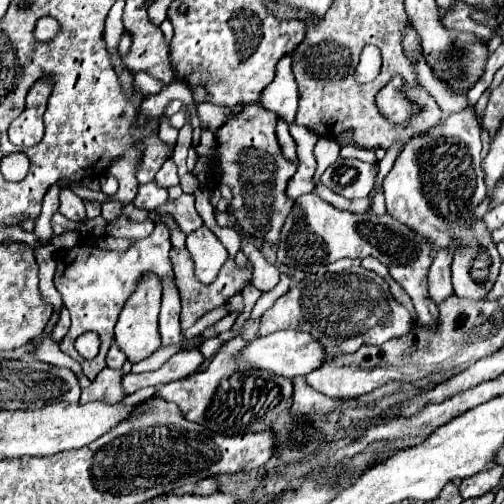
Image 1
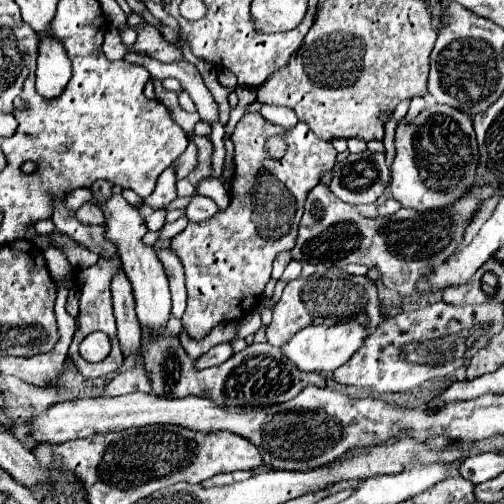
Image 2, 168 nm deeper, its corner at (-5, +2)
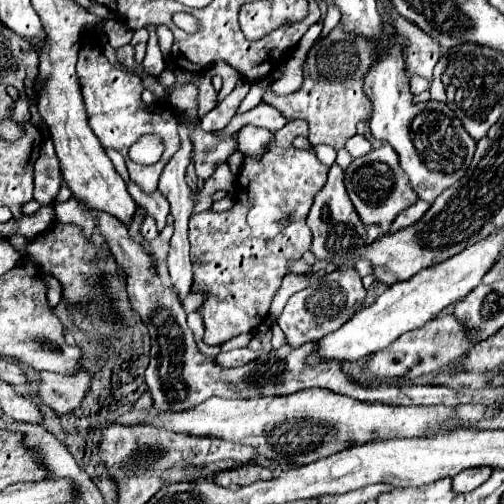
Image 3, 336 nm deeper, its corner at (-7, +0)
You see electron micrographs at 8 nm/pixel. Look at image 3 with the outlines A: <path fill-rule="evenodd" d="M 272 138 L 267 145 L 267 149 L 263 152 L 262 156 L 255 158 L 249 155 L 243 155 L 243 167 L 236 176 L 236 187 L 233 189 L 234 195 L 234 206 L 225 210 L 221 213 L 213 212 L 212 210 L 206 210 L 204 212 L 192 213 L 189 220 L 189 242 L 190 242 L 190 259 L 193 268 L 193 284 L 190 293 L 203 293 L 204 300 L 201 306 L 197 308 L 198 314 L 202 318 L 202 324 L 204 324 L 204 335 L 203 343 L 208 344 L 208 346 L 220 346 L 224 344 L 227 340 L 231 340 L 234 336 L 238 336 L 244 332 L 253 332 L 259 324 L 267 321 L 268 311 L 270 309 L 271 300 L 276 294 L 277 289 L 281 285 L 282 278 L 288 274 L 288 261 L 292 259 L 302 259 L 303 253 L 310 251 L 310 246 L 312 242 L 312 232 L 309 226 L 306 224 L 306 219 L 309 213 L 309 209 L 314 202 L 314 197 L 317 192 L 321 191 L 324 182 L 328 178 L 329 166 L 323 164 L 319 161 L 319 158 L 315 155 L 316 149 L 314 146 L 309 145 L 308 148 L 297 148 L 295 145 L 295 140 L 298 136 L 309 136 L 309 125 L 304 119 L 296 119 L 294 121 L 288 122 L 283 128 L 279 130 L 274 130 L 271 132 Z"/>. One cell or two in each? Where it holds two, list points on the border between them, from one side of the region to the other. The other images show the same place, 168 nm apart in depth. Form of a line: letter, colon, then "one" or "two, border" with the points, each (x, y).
A: one

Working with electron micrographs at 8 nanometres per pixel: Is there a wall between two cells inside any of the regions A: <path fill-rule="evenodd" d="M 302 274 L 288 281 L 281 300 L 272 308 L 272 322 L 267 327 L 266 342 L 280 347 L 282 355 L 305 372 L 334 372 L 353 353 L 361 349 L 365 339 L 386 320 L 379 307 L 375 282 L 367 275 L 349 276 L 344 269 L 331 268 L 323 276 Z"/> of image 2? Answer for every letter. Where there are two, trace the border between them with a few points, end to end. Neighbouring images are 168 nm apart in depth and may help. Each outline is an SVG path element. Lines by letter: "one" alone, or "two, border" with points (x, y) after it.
A: two, border (373, 329), (359, 323), (355, 319), (335, 325), (311, 323), (297, 331), (279, 346)

